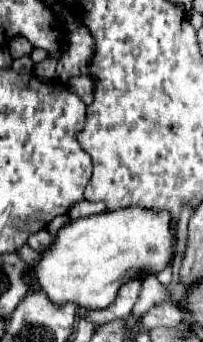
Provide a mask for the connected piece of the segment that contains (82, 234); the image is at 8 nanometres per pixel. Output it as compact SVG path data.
M132 206L116 212L104 212L90 218L74 220L58 232L54 244L42 254L40 264L30 272L30 280L32 284L38 284L38 288L42 288L54 304L74 302L78 308L84 310L106 308L116 298L118 288L126 280L142 274L158 274L172 262L178 238L176 232L170 230L170 224L172 214L168 210L150 210L144 206Z

